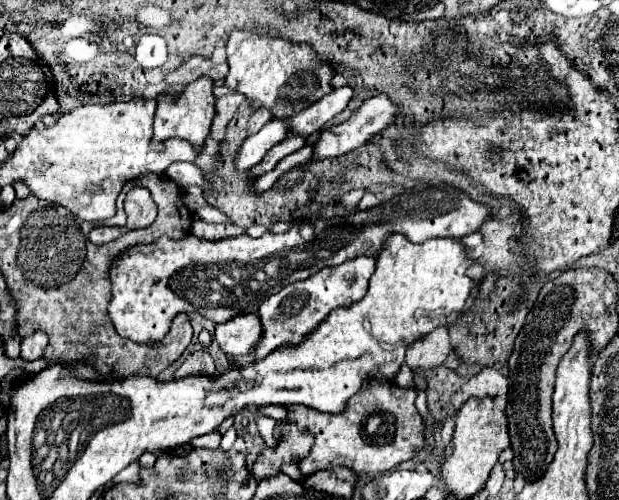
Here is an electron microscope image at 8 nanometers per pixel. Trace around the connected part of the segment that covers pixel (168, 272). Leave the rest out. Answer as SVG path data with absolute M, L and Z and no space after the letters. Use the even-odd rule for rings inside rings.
M431 180L431 182L419 182L415 184L415 190L407 190L399 196L395 196L389 202L383 202L381 206L355 212L351 216L331 220L299 220L289 232L285 234L263 234L261 238L251 236L235 236L235 238L221 238L221 240L205 240L197 238L195 234L187 234L183 240L171 240L167 236L161 236L157 242L151 244L135 244L129 246L125 252L121 252L109 268L111 276L111 302L108 306L108 315L117 333L123 338L147 344L147 342L159 342L167 336L171 320L181 312L199 312L205 318L213 322L227 322L237 314L249 314L257 312L259 304L279 288L305 280L307 276L319 272L325 266L337 266L349 258L357 256L375 256L381 252L385 238L391 232L405 234L411 242L425 242L429 238L463 238L467 234L473 234L481 228L485 220L489 220L491 208L487 204L479 204L471 200L469 194L463 190Z

